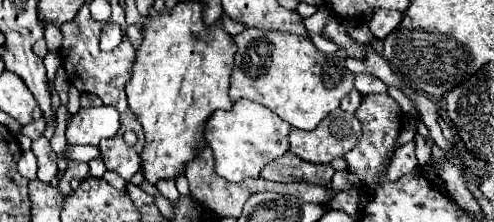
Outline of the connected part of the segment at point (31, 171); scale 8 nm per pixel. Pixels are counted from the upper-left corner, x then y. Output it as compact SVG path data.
M31 150L21 156L21 160L19 160L19 174L25 176L27 180L35 178L35 174L37 174L37 160L35 160L35 154Z

